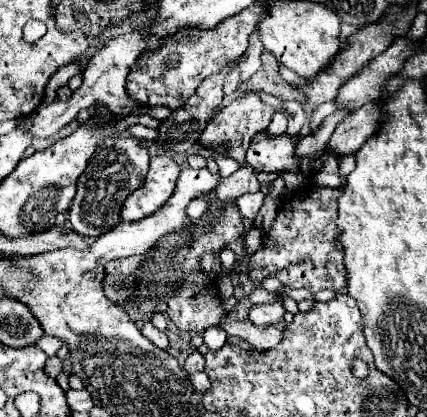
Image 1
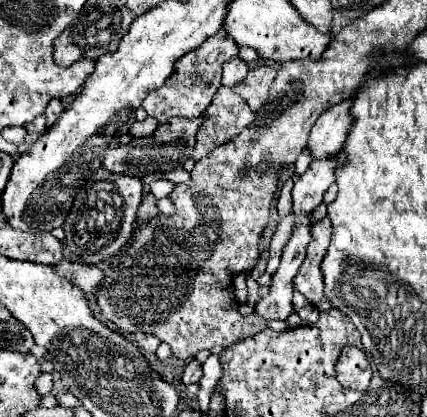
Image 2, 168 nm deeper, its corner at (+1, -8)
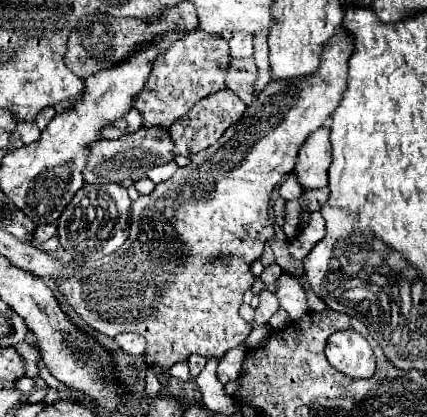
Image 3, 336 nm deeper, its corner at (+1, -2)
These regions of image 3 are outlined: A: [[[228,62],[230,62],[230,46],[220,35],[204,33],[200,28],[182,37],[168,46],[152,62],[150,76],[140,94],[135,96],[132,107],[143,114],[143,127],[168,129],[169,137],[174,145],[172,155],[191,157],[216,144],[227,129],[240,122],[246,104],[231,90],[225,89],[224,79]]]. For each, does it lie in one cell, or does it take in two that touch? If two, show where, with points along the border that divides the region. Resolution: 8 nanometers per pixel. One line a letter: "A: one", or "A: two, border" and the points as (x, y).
A: two, border (224, 89), (219, 89), (197, 101), (167, 128)

